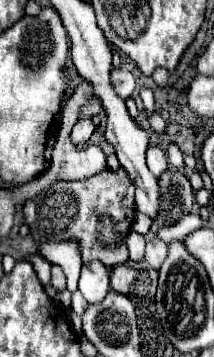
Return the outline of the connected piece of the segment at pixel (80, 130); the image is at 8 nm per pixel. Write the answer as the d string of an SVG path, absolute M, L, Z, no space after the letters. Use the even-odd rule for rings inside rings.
M78 119L78 123L72 129L72 143L86 145L94 131L96 131L96 125L92 123L92 119Z

